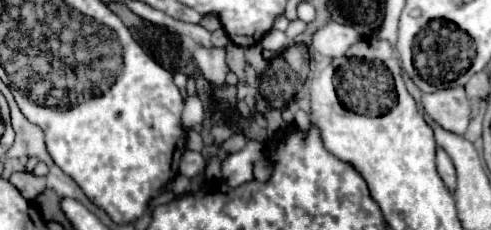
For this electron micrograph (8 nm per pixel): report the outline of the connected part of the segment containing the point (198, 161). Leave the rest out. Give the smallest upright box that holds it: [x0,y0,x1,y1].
[179,150,205,178]

